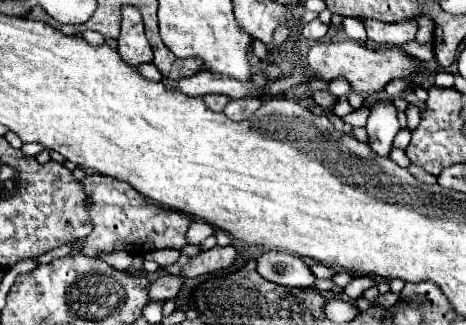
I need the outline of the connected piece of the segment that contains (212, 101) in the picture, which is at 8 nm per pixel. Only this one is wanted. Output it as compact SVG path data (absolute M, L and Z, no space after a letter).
M205 95L203 101L205 101L205 105L207 105L211 111L223 111L225 103L229 101L229 97L225 97L225 95Z

